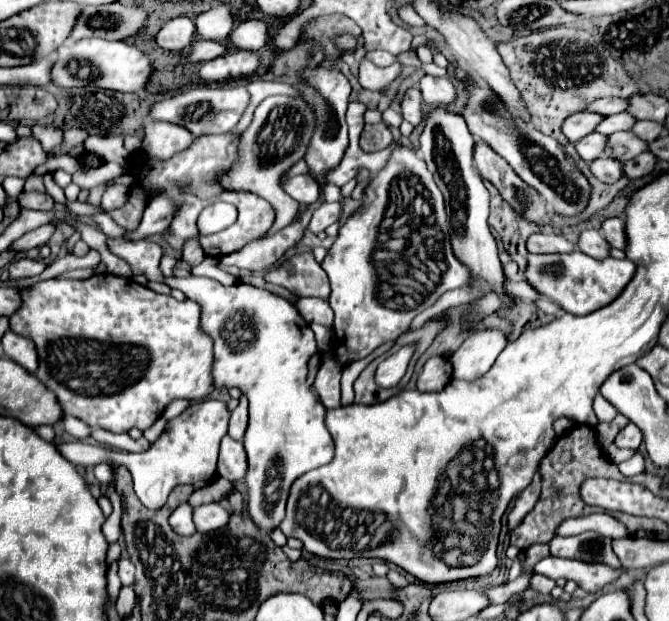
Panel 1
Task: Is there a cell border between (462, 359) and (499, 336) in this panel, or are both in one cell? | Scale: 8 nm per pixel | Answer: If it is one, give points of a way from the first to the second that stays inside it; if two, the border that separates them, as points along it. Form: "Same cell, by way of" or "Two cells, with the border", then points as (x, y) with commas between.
Same cell, by way of (481, 351)

